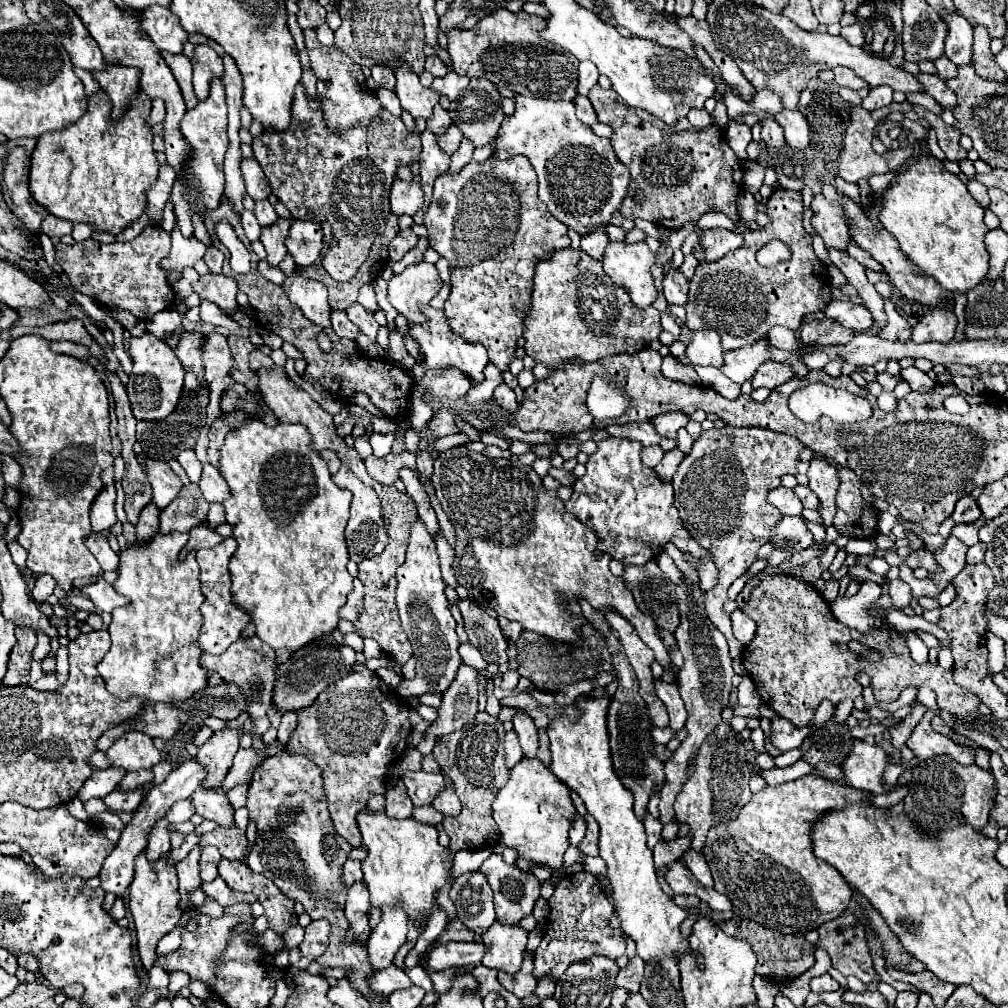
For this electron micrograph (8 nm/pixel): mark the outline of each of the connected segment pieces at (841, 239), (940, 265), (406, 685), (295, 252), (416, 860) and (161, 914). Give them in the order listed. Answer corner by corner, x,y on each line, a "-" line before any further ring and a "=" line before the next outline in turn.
821,193
815,195
811,207
813,207
811,225
815,233
823,239
825,247
847,253
847,245
851,239
847,219
843,219
843,207
831,205
827,199
823,199
=
919,155
895,177
895,185
883,197
879,219
915,265
915,275
933,277
951,293
967,293
983,281
989,269
989,253
983,241
989,229
983,223
983,213
985,209
971,199
957,175
949,173
933,155
=
417,519
411,527
409,547
405,555
405,563
397,569
397,609
401,615
403,629
413,645
413,655
417,659
417,675
415,679
403,679
399,683
399,693
403,695
423,695
423,693
443,693
457,675
459,665
463,663
457,647
459,637
455,633
455,619
449,611
449,603
445,597
445,583
441,579
439,555
435,543
423,523
=
293,221
285,239
287,253
295,259
297,267
311,265
323,249
321,225
313,221
=
383,811
357,815
357,825
369,853
363,861
363,875
373,907
399,907
417,925
427,923
433,905
439,905
449,921
457,919
455,905
449,899
453,853
439,845
433,825
417,823
415,819
391,819
=
145,853
137,855
135,859
135,877
129,885
129,909
135,921
137,931
137,951
143,963
143,969
149,971
155,965
155,949
157,941
175,929
183,912
179,910
179,891
177,891
177,875
175,867
167,863
167,855
163,855
159,861
149,863
145,859

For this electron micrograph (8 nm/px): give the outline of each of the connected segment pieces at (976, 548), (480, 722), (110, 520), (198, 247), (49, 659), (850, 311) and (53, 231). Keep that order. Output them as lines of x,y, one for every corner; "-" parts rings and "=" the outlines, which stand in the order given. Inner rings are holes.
977,543
973,547
969,547
967,551
967,563
975,565
975,563
981,563
985,557
985,543
=
477,713
475,719
471,719
463,729
451,735
443,735
441,743
437,743
433,749
433,757
437,759
445,775
451,779
455,793
463,805
461,815
443,819
443,829
449,835
449,849
453,853
461,849
491,849
499,841
497,823
491,817
491,803
509,779
509,769
505,767
503,741
505,729
501,721
487,713
=
109,485
97,495
97,499
91,507
91,529
95,533
99,533
103,529
113,527
115,523
117,523
117,517
115,517
115,487
=
173,229
171,233
171,241
173,241
173,247
171,247
171,253
161,261
161,269
169,275
169,273
181,273
185,267
193,267
199,259
203,259
207,247
197,241
195,237
183,237
181,231
=
53,639
53,641
51,641
51,651
49,651
49,655
47,655
47,657
43,659
43,663
41,663
41,671
43,671
43,675
51,675
51,673
55,671
57,649
59,649
59,643
=
833,301
825,309
825,317
835,319
839,325
847,327
855,335
869,331
869,327
873,325
871,313
863,305
855,305
853,301
=
47,215
41,223
41,231
47,237
63,237
63,235
71,235
73,225
69,221
63,219
55,219
55,215

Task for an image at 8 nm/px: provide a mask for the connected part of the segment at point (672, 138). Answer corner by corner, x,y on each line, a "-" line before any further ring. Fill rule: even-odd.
599,85
589,91
589,101
599,121
613,129
611,145
615,155
631,173
631,187
621,207
625,219
645,219
665,229
679,229
685,223
697,223
709,211
719,211
731,221
739,221
735,201
741,193
745,171
735,151
727,145
725,131
717,125
697,129
687,119
669,127
645,110
623,105
613,89
604,90
-
637,191
643,193
641,203
635,203

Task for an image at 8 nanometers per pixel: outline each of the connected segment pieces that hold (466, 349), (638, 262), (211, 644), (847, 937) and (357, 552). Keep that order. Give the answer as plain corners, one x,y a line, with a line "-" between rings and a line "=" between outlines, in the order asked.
423,307
423,313
429,317
429,321
423,323
423,325
411,325
409,333
421,345
421,353
425,357
427,369
459,369
459,371
463,371
471,379
473,387
479,385
485,379
483,369
487,367
487,351
485,351
485,347
467,343
465,339
455,335
451,331
443,311
437,311
433,307
=
615,241
605,249
603,271
615,281
615,285
627,291
635,307
647,309
657,299
651,275
653,263
655,255
645,243
627,245
625,241
=
233,537
223,539
217,547
197,551
197,563
199,563
199,581
201,581
201,591
205,595
201,615
203,615
203,625
201,625
201,635
199,635
199,645
203,653
209,655
221,655
227,651
231,643
235,643
241,635
241,631
251,623
249,615
243,615
239,607
231,603
231,575
227,569
227,563
231,559
231,553
235,553
237,541
=
845,913
818,929
818,946
824,949
833,967
843,975
853,975
863,983
871,983
875,979
871,951
865,941
865,925
851,913
=
341,467
335,475
333,475
333,483
341,489
347,489
353,493
353,501
351,501
351,517
345,529
345,537
347,537
347,549
349,549
349,559
355,563
361,563
365,559
371,559
375,555
379,555
385,545
387,545
387,533
385,533
385,525
383,525
383,517
381,517
381,503
375,497
375,491
369,485
363,485
347,467

